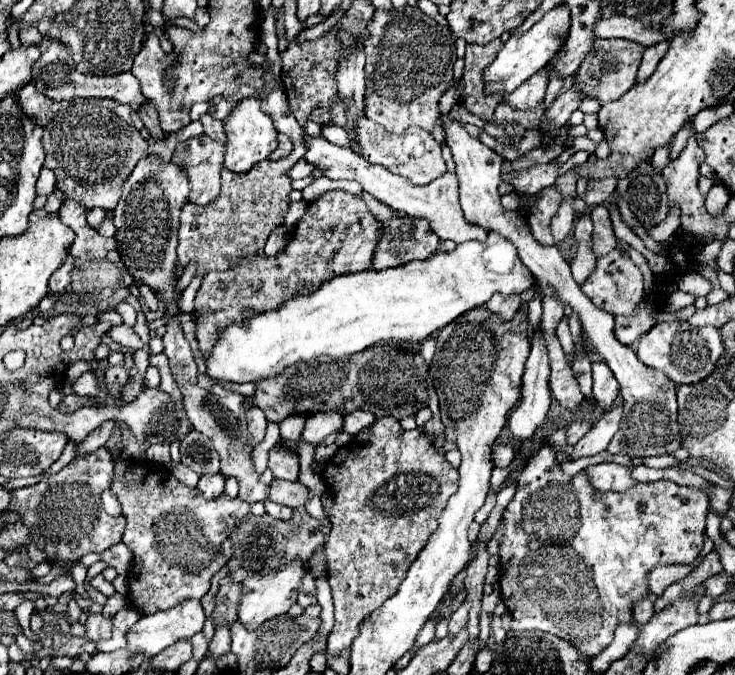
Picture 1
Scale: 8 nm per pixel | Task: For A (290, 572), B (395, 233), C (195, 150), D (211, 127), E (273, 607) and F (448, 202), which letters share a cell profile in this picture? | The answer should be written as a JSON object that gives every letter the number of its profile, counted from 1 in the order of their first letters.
{"A":1,"B":2,"C":3,"D":4,"E":1,"F":5}

